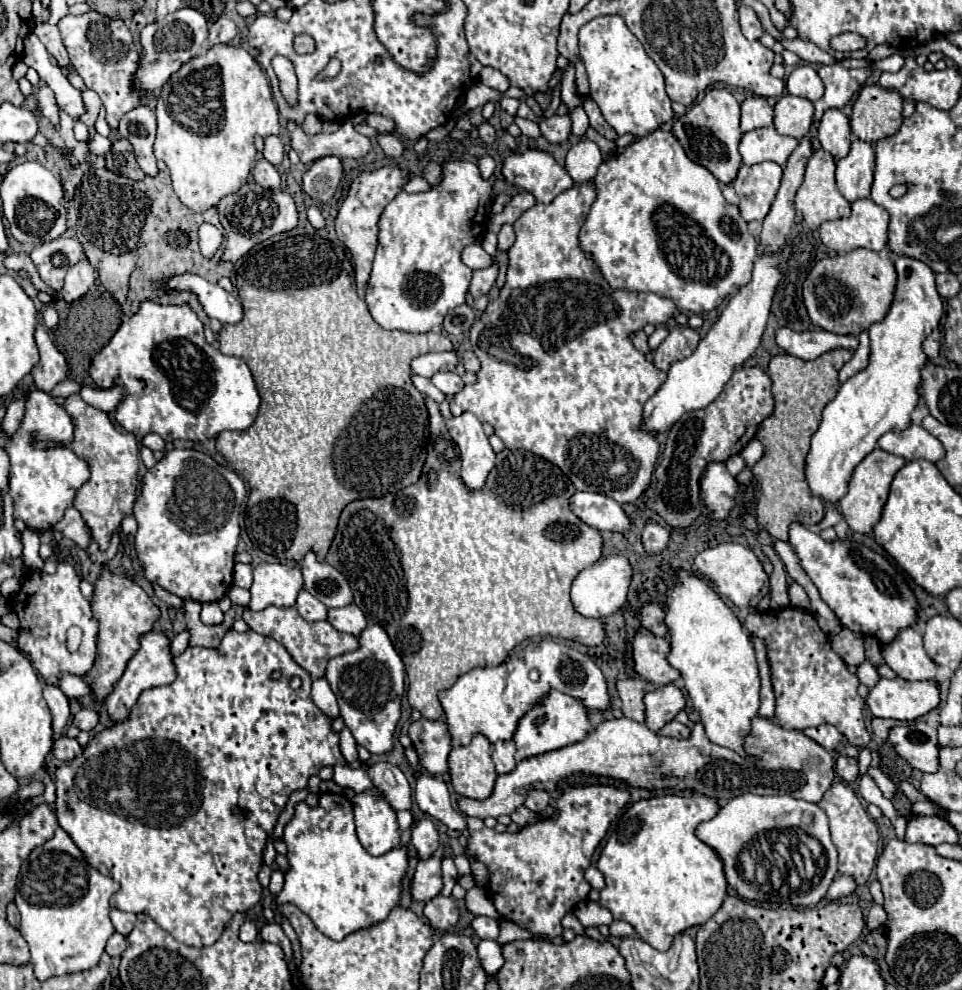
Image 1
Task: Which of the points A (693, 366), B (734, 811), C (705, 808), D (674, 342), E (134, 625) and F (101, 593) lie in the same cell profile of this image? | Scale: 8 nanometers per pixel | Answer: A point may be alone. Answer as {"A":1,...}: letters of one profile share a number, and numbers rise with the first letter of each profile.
{"A":1,"B":2,"C":3,"D":4,"E":5,"F":5}

